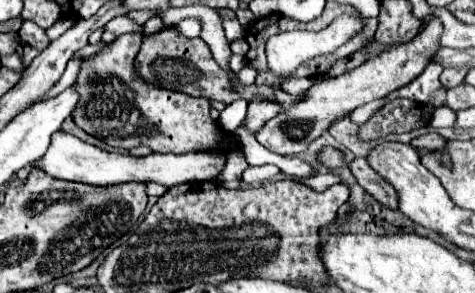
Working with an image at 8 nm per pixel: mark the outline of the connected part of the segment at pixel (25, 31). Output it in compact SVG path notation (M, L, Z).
M24 20L18 34L20 34L20 42L24 46L24 66L28 66L30 60L34 56L38 56L50 44L50 40L46 38L46 34L40 26L36 26L34 22L28 22L28 20Z

